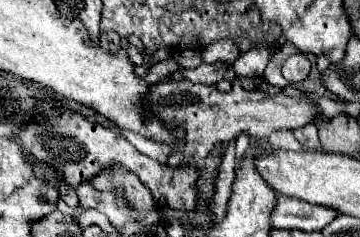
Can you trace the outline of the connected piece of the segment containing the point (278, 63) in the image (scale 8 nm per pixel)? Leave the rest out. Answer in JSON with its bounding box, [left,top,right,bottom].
[265,42,297,86]

